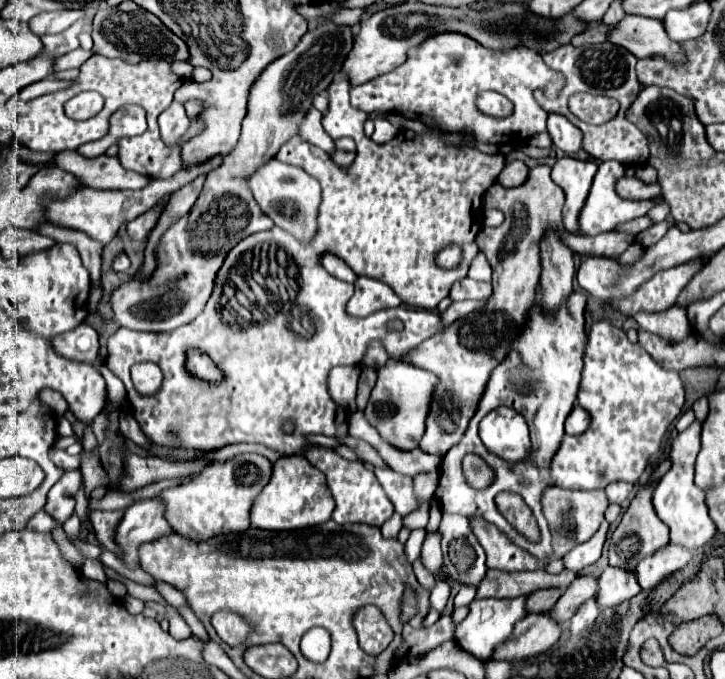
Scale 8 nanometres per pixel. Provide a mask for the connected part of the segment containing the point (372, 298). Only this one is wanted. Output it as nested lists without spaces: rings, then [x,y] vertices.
[[[358,277],[354,283],[353,298],[347,304],[347,312],[351,316],[369,316],[377,310],[383,308],[393,308],[399,306],[401,300],[397,298],[397,294],[385,286],[379,280],[373,278]]]

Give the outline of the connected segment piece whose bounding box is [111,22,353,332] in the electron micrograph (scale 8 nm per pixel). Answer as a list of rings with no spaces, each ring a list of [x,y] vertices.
[[[323,22],[315,30],[309,30],[291,52],[263,70],[251,88],[247,116],[235,150],[223,156],[221,166],[207,174],[203,190],[187,218],[183,222],[179,220],[163,234],[157,246],[159,266],[153,276],[145,282],[125,282],[115,290],[111,306],[115,312],[113,320],[119,326],[143,332],[167,332],[189,324],[203,312],[211,298],[215,276],[229,250],[243,238],[273,228],[273,222],[261,212],[247,188],[247,178],[255,174],[259,166],[275,158],[285,142],[299,134],[303,114],[313,106],[315,94],[325,92],[333,76],[341,72],[341,64],[351,46],[353,32],[349,26]]]

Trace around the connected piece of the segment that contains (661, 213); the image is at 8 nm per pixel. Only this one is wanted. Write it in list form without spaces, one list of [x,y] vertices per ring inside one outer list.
[[[667,202],[657,204],[657,206],[653,206],[653,208],[647,212],[647,216],[653,220],[653,224],[663,222],[663,220],[667,218],[667,214],[669,214],[669,204],[667,204]]]

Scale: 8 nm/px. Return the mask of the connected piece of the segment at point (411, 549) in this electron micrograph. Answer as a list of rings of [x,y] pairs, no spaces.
[[[419,528],[419,530],[413,530],[409,540],[405,542],[405,554],[407,554],[407,560],[413,562],[419,558],[421,554],[421,544],[425,540],[425,528]]]

